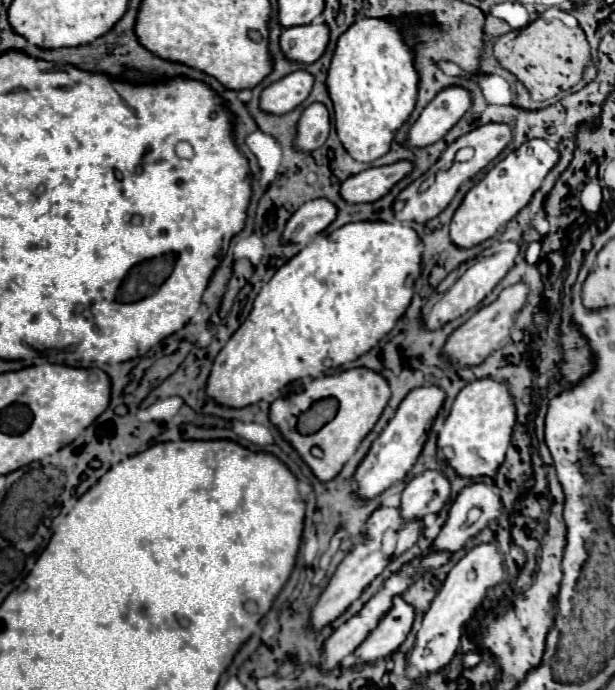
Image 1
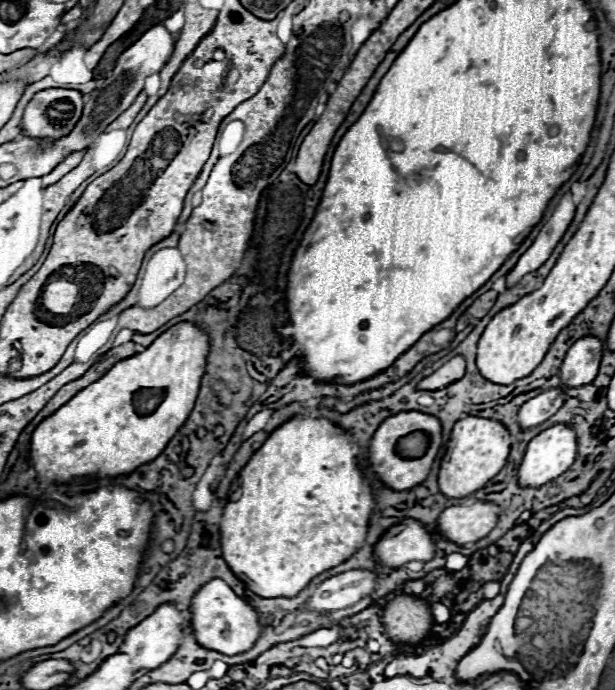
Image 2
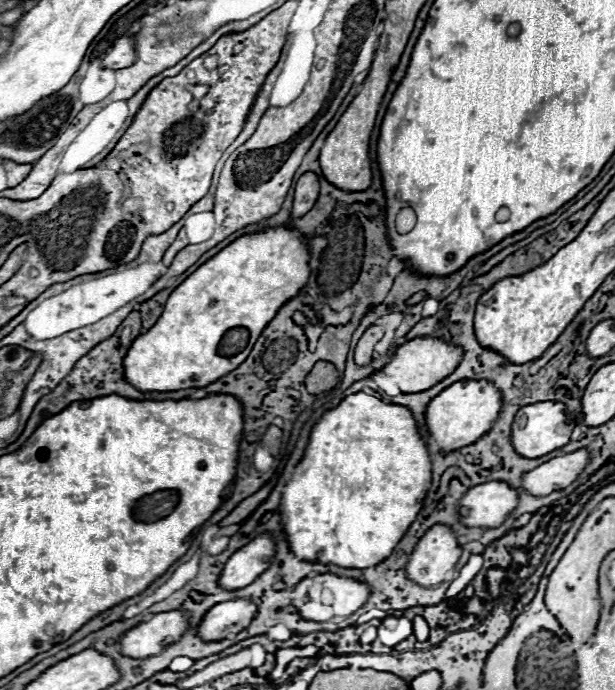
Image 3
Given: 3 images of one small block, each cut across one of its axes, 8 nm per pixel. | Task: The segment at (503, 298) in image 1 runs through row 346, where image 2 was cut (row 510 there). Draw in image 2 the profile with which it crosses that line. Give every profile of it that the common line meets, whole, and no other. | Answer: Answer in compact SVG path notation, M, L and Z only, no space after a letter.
M478 500L472 506L450 506L446 508L438 520L438 534L446 540L466 546L470 542L478 542L484 538L498 522L500 508L492 502Z

